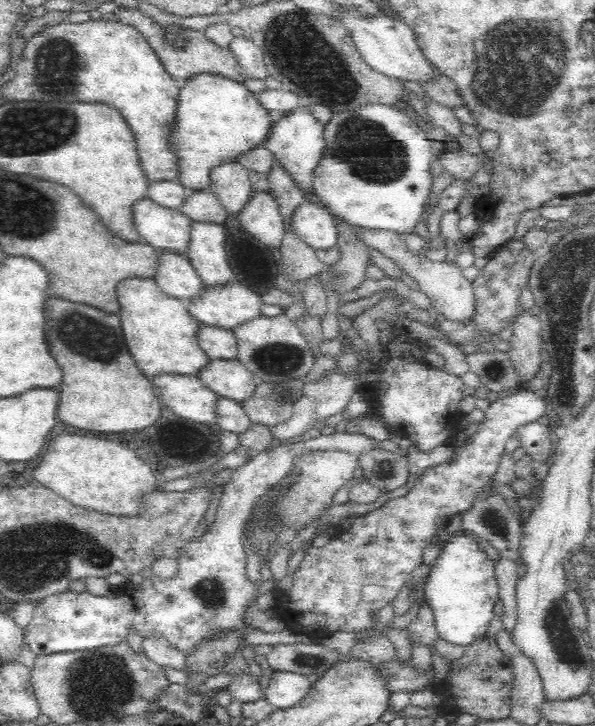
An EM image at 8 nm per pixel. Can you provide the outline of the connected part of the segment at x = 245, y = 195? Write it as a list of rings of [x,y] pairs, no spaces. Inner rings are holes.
[[[240,163],[212,169],[209,189],[230,216],[238,216],[255,192],[249,172]]]

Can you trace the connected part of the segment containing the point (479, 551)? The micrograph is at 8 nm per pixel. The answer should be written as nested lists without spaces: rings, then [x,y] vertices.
[[[461,532],[455,534],[443,545],[442,554],[426,578],[424,599],[433,608],[438,639],[465,648],[484,637],[494,616],[494,604],[500,596],[495,563],[488,559],[482,546]]]

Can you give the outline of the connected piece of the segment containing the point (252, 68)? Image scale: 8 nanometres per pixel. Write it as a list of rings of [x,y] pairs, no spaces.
[[[244,36],[235,37],[229,50],[234,53],[248,78],[265,81],[268,76],[271,76],[263,52],[250,39],[246,39]]]

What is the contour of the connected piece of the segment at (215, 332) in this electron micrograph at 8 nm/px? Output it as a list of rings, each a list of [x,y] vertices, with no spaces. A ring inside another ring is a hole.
[[[201,325],[198,333],[200,348],[213,360],[236,361],[237,340],[232,331]]]

